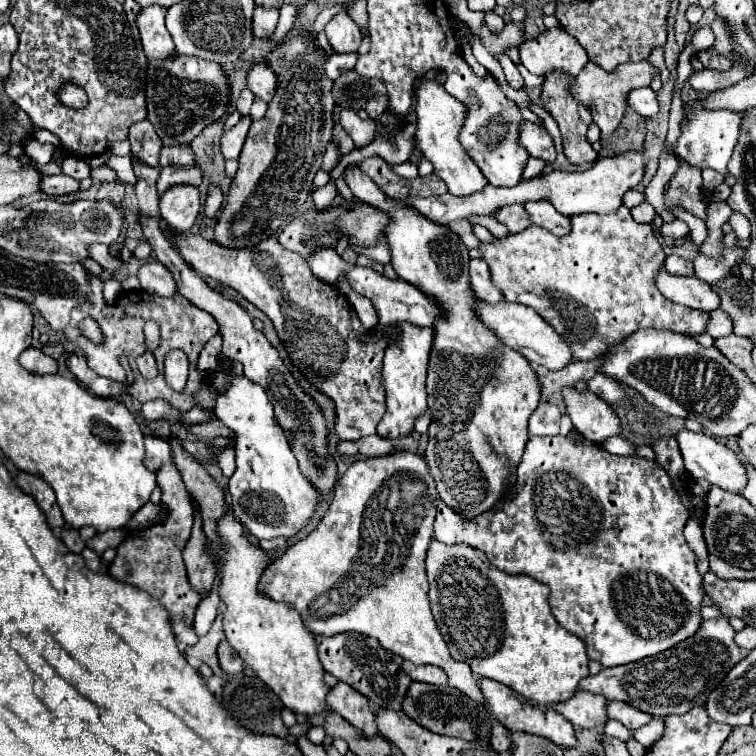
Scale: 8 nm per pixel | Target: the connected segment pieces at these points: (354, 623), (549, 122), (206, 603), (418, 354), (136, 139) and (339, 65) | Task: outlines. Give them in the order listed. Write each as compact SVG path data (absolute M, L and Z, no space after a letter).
M399 453L387 457L373 457L355 461L335 487L335 497L321 523L301 541L287 547L263 573L259 591L273 601L283 601L297 609L315 635L333 637L337 633L363 633L375 637L387 651L413 661L415 665L437 665L447 677L449 685L465 691L469 699L483 703L477 679L467 663L455 661L449 655L449 647L437 631L435 619L427 599L427 575L425 575L425 553L433 539L433 521L437 511L437 489L429 475L423 457L413 453Z
M532 103L529 106L529 109L534 112L536 115L538 115L544 122L544 127L547 129L549 135L551 135L554 143L556 151L564 152L564 147L562 146L562 138L559 132L559 128L557 123L554 121L552 116L546 112L543 108L541 108L539 105Z
M213 587L211 595L205 597L205 599L201 601L201 605L197 607L195 631L197 631L199 637L203 637L203 635L211 629L211 625L213 625L213 621L215 621L215 617L217 617L217 611L219 611L219 603L221 603L219 591L215 591L215 587Z
M401 323L405 327L405 335L401 335L401 343L391 343L389 351L385 351L383 359L383 381L387 389L387 411L379 421L377 435L387 439L403 439L411 435L415 427L415 419L423 415L427 407L427 391L423 389L425 373L427 373L427 357L429 345L433 343L433 329L413 327L411 323Z
M149 119L137 121L129 127L129 141L131 141L131 151L137 155L137 159L143 159L143 163L149 163L151 167L157 167L159 151L161 151L161 139L157 137L153 125Z
M358 52L350 53L349 55L347 53L333 54L328 58L323 67L325 75L332 81L336 80L344 71L353 69L358 58Z

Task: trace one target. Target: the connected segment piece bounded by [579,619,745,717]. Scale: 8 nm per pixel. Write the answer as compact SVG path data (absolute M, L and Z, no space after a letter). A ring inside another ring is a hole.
M727 619L703 621L701 631L697 631L697 635L689 639L689 645L683 649L683 653L679 651L679 647L675 647L655 659L601 669L597 675L581 679L579 689L603 695L607 701L623 701L655 717L687 713L697 705L705 705L709 691L713 691L713 687L717 687L717 683L721 683L721 679L725 679L725 675L745 657L733 637L735 629ZM627 679L633 679L633 683L627 683Z

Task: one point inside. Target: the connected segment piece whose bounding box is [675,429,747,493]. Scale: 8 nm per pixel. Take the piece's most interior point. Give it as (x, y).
(705, 458)

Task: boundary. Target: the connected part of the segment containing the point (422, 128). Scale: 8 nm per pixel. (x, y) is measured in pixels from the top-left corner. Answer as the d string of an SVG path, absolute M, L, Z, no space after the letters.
M417 81L417 145L423 155L433 163L435 175L445 181L449 193L455 197L467 197L475 191L481 191L487 185L487 179L479 173L479 167L469 159L465 149L461 147L457 135L465 117L465 107L451 97L443 85L437 81Z

